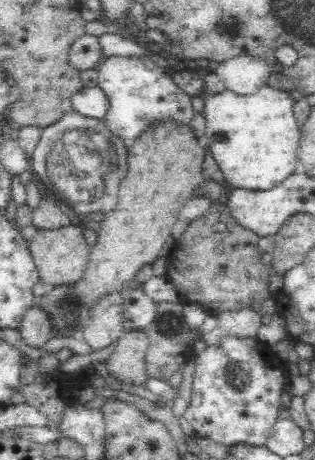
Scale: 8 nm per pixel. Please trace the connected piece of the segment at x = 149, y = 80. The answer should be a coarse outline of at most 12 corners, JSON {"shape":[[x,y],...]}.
{"shape":[[105,57],[99,118],[133,144],[160,124],[190,126],[192,97],[154,61]]}

